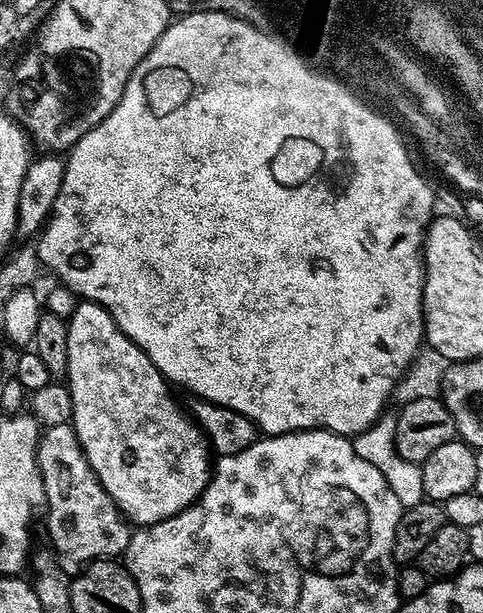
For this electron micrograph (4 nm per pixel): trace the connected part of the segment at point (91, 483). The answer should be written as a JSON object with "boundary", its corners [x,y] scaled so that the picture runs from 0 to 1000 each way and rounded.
{"boundary":[[[147,692],[104,695],[85,705],[83,723],[75,728],[75,754],[83,763],[87,811],[89,816],[91,811],[99,816],[99,876],[116,894],[112,907],[124,927],[143,938],[157,938],[193,915],[222,915],[255,905],[269,886],[275,865],[246,827],[234,821],[224,803],[211,794],[207,783],[201,781]]]}

